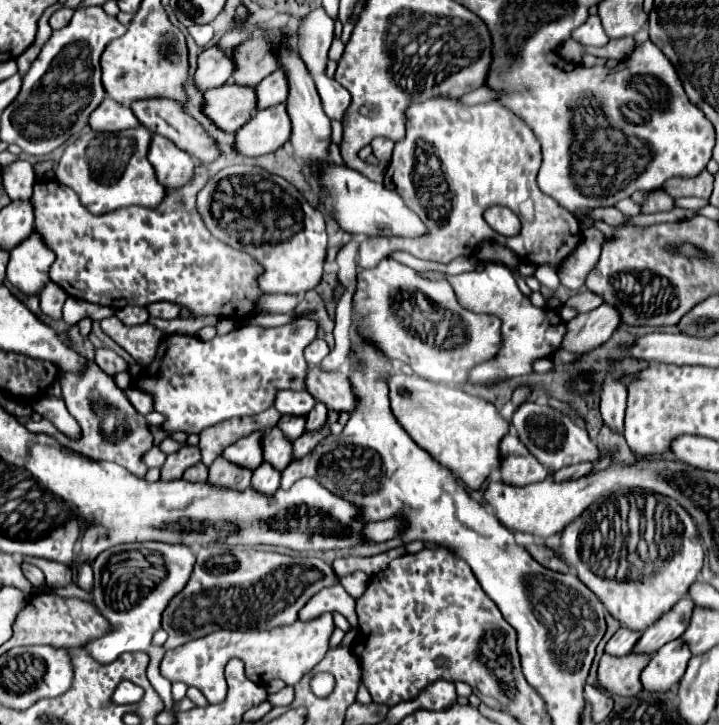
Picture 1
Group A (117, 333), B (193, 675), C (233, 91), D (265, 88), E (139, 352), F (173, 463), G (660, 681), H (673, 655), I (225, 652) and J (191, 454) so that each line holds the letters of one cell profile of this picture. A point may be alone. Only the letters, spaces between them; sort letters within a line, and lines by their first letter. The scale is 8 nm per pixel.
A E
B I
C
D
F J
G H

